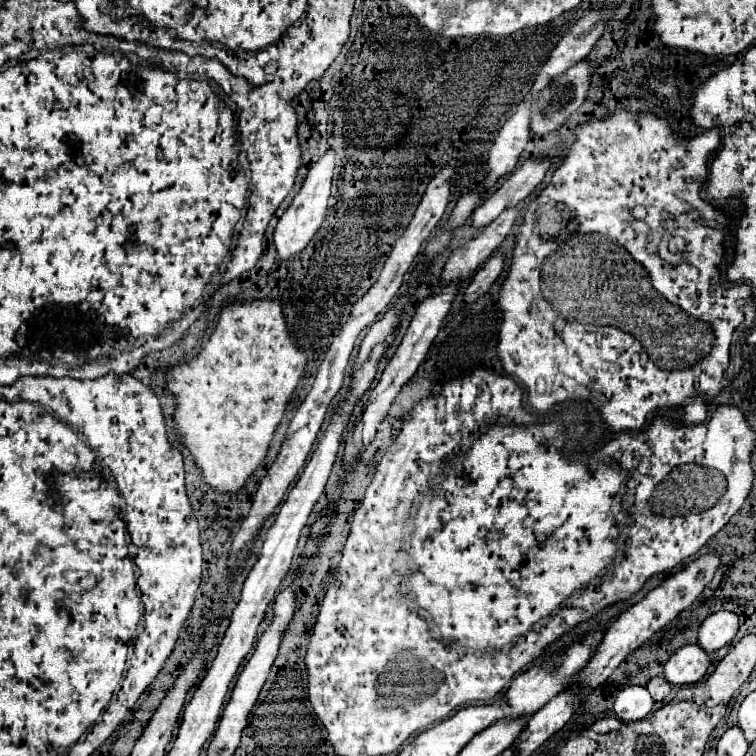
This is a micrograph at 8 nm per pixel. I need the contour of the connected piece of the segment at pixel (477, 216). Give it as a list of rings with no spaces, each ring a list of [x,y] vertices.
[[[536,158],[526,160],[524,166],[520,166],[496,192],[492,192],[474,210],[472,226],[486,228],[492,220],[498,218],[498,214],[502,210],[508,210],[508,208],[514,208],[516,204],[520,204],[542,182],[546,170],[548,170],[548,160],[536,160]]]

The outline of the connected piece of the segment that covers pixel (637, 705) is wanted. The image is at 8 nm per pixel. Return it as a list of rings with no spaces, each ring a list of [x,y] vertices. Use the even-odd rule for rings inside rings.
[[[626,686],[618,692],[614,702],[614,712],[624,722],[636,722],[646,718],[654,708],[654,700],[646,686]]]

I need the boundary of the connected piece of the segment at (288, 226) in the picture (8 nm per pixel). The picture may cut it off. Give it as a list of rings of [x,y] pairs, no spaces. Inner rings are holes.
[[[328,150],[316,164],[312,164],[302,190],[294,196],[292,204],[286,208],[286,212],[280,216],[276,230],[274,230],[274,246],[278,252],[278,258],[282,262],[294,258],[296,254],[300,254],[310,240],[314,238],[314,234],[318,232],[318,228],[324,222],[326,216],[326,206],[328,206],[328,198],[330,198],[330,182],[332,182],[332,170],[334,170],[334,152]]]

